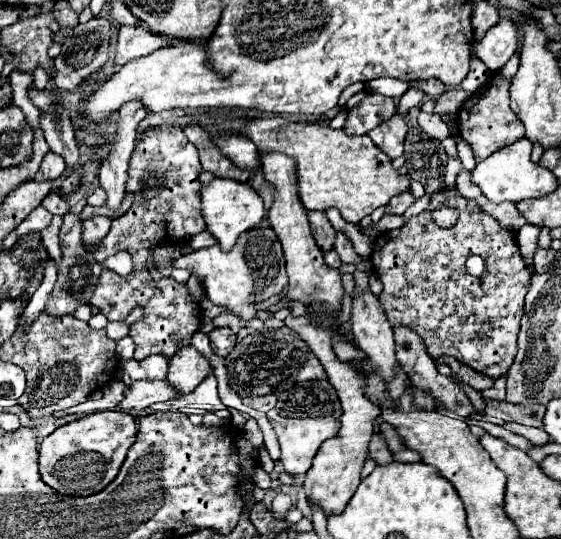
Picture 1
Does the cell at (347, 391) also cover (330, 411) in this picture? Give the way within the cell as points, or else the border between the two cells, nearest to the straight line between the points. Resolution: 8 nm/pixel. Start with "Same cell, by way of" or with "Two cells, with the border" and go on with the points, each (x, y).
Two cells, with the border (319, 449), (326, 440), (336, 436), (341, 426), (340, 416), (342, 416), (342, 407), (340, 399), (336, 389), (327, 379)

